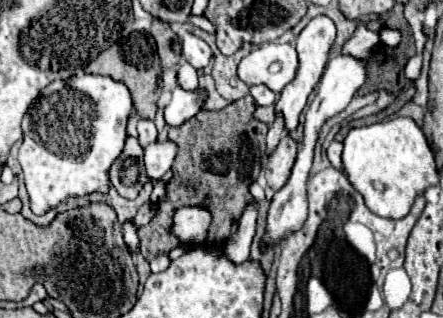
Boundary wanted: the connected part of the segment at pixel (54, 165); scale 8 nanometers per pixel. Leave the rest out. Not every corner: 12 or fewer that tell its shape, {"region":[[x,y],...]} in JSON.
{"region":[[78,74],[42,90],[18,152],[36,216],[106,194],[134,104]]}

